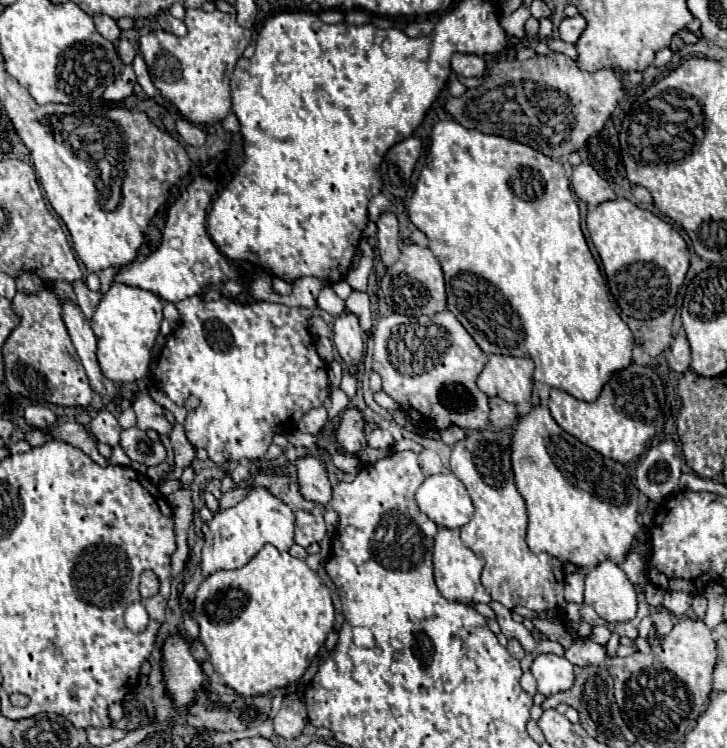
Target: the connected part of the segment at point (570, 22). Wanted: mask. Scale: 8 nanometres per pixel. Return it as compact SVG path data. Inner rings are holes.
M574 15L574 17L564 17L560 21L560 39L568 41L568 43L576 43L576 39L582 35L582 31L586 29L586 19L584 15Z

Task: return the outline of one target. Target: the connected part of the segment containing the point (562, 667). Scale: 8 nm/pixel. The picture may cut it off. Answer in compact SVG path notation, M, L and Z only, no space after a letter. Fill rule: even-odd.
M540 653L532 661L532 675L538 681L538 691L544 695L554 695L558 691L566 691L574 683L574 665L566 657Z

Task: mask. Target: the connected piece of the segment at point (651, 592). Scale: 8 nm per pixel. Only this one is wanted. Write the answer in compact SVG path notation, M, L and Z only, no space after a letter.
M648 585L646 587L646 602L653 607L658 607L662 605L662 599L664 596L664 591L654 587L654 585Z

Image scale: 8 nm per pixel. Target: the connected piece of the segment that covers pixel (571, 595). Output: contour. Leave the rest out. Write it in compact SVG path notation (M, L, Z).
M578 567L574 573L570 573L570 575L566 577L566 587L564 587L564 597L566 597L566 601L582 603L586 573L588 573L586 567Z

